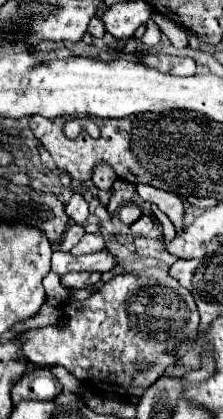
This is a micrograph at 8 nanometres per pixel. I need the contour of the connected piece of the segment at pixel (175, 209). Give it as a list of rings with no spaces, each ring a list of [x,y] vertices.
[[[136,185],[136,193],[140,195],[142,201],[158,205],[158,209],[172,221],[176,231],[182,231],[182,227],[184,227],[184,207],[182,207],[182,199],[176,193],[162,191],[162,189],[148,187],[148,185]]]

